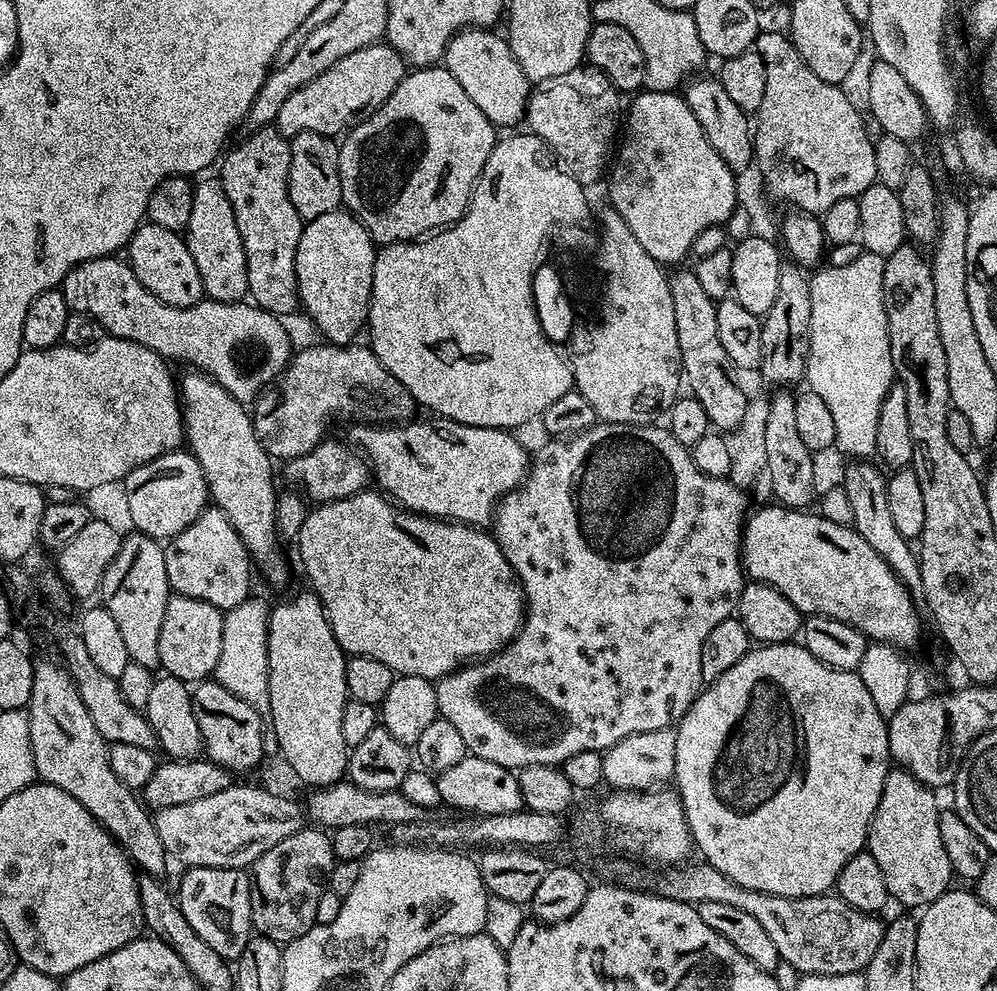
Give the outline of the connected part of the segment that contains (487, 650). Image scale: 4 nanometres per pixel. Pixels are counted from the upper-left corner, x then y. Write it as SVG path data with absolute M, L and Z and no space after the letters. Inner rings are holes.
M365 490L329 504L313 507L306 522L302 522L299 544L300 560L304 563L304 572L308 575L309 582L312 583L309 584L311 591L315 592L322 602L324 617L330 622L330 630L334 630L334 638L340 649L348 656L378 658L378 662L386 662L386 666L390 666L393 674L421 676L435 682L477 658L487 658L499 653L501 648L507 648L526 619L524 588L520 584L520 579L514 575L506 554L498 546L495 535L488 533L487 536L484 530L470 524L458 524L451 520L409 512L376 490Z

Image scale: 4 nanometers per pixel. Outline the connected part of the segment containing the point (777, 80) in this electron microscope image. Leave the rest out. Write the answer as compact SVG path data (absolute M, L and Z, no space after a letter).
M761 31L754 45L766 66L766 94L762 106L754 114L754 160L764 175L765 189L772 196L776 195L801 212L823 214L834 206L834 202L851 196L858 198L871 184L877 183L874 166L876 145L873 137L868 137L865 117L850 104L840 85L822 82L822 78L806 66L791 39L781 32Z

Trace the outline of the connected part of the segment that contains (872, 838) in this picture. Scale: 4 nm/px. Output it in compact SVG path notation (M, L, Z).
M899 766L893 767L886 774L886 782L882 786L882 798L878 798L878 810L874 810L872 825L868 828L866 850L878 862L882 870L882 878L886 882L886 890L893 901L905 904L905 909L920 910L932 904L944 892L949 891L954 873L950 866L950 858L946 858L946 846L942 846L942 834L938 830L941 809L936 808L937 793L927 788L918 778L914 778Z

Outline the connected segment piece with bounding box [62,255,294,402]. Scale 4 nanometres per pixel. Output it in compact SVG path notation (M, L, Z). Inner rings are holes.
M115 255L103 256L97 260L88 260L73 268L64 278L62 291L69 309L74 312L85 312L98 322L102 322L105 333L117 336L130 342L138 342L169 362L185 360L193 369L205 372L207 376L213 376L216 381L226 389L235 400L249 402L272 379L279 377L288 367L288 361L294 355L294 347L288 341L288 332L283 328L281 317L273 316L271 312L256 307L251 302L227 304L217 300L202 299L189 308L179 308L164 304L134 274L132 265Z

